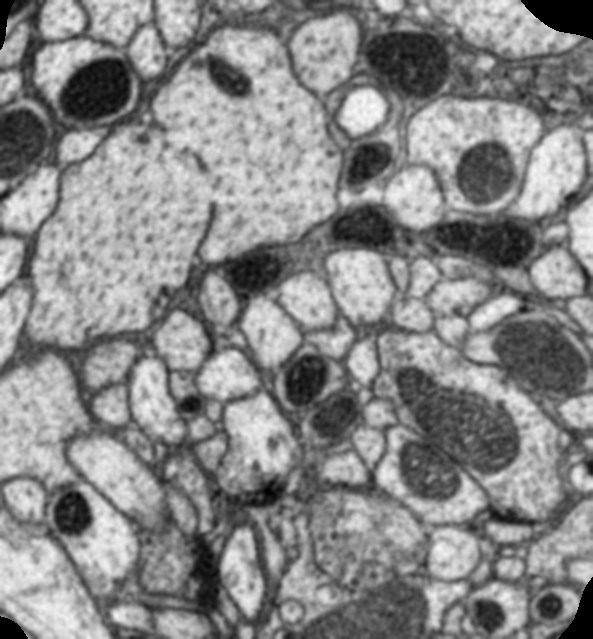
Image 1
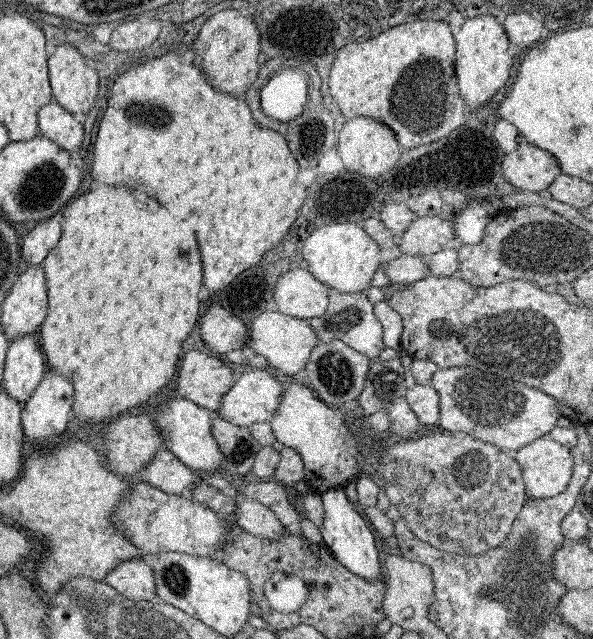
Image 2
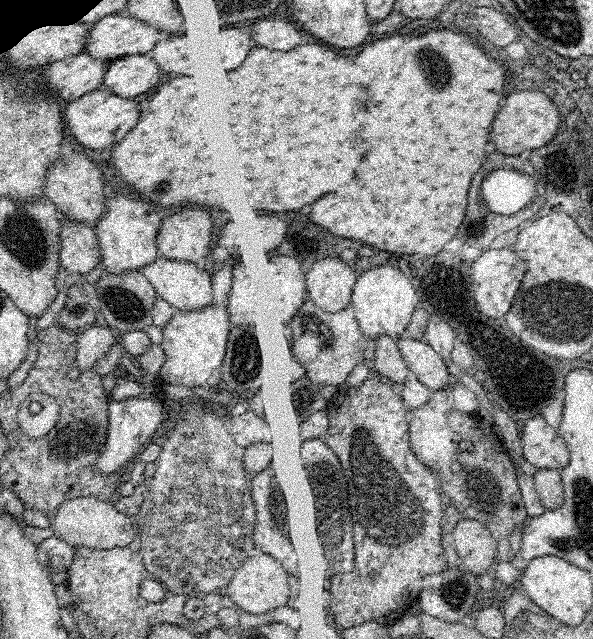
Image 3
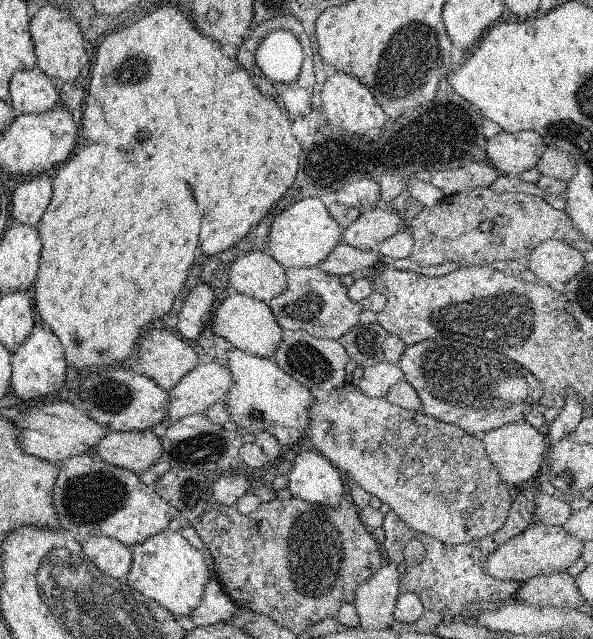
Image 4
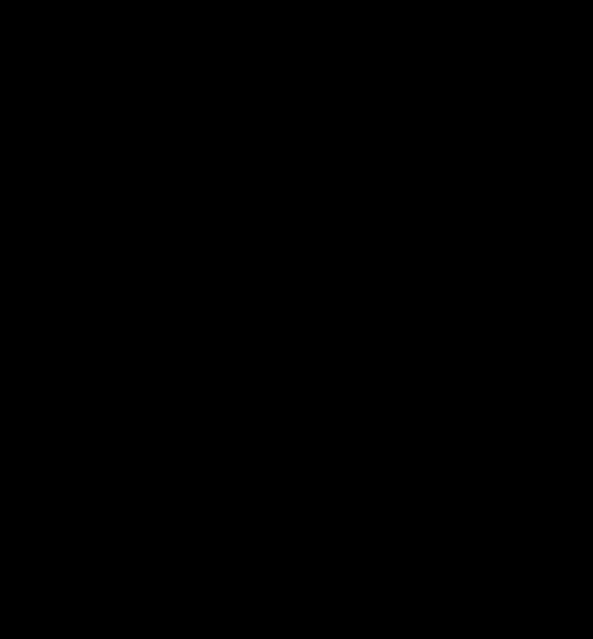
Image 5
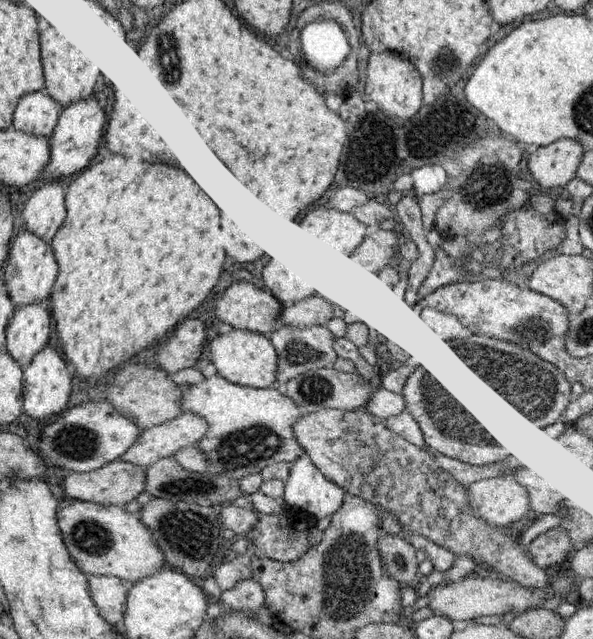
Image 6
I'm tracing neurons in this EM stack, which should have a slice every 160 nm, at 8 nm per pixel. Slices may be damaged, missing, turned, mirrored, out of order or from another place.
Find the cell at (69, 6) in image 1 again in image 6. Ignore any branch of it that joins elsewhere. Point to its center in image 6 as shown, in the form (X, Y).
(12, 157)

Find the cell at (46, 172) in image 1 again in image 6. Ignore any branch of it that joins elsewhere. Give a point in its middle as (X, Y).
(30, 271)

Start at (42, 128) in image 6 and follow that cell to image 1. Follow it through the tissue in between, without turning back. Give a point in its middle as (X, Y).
(145, 51)

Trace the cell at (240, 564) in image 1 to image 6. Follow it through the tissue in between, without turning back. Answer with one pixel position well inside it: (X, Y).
(305, 489)

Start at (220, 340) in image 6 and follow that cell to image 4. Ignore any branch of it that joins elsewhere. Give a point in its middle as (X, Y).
(249, 324)

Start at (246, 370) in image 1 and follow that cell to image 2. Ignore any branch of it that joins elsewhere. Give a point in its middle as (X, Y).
(254, 398)

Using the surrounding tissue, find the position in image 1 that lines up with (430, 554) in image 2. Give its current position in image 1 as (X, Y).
(305, 581)

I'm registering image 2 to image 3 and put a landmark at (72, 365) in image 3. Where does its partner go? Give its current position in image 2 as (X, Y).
(253, 533)

